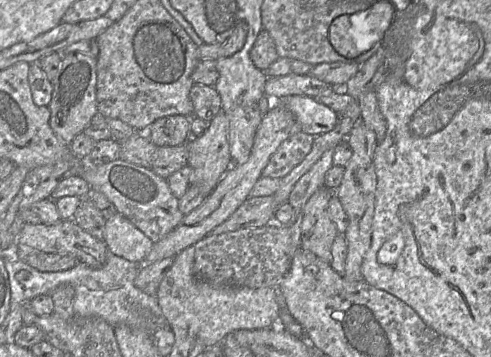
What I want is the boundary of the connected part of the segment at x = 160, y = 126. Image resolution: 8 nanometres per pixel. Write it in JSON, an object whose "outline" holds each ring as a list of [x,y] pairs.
{"outline":[[[171,115],[154,121],[146,131],[150,141],[157,147],[185,144],[190,129],[191,117]]]}

